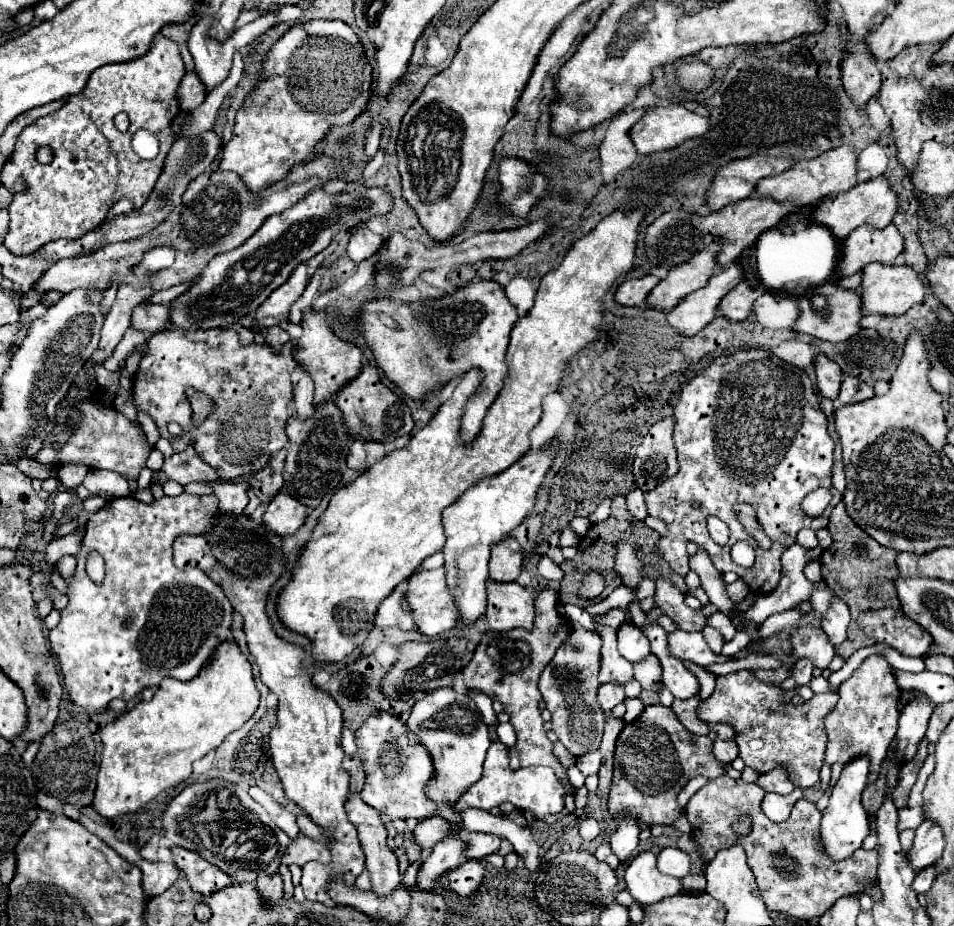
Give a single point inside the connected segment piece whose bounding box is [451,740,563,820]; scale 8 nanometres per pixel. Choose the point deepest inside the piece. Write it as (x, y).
(536, 789)

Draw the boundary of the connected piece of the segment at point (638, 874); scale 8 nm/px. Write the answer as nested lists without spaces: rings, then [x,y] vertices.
[[[641,852],[625,870],[625,884],[631,896],[641,904],[649,906],[667,896],[683,892],[681,880],[665,876],[657,870],[657,854]]]

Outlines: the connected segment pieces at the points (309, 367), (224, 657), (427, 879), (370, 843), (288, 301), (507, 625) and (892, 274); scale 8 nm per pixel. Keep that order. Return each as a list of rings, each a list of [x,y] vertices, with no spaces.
[[[317,308],[305,310],[301,318],[301,328],[303,328],[303,336],[297,342],[299,350],[295,354],[295,360],[311,374],[315,382],[315,402],[313,404],[321,404],[323,400],[333,398],[335,388],[339,388],[343,380],[349,380],[351,376],[355,376],[355,372],[359,372],[359,368],[363,366],[363,350],[357,344],[351,344],[339,338],[331,330],[325,310],[317,310]]]
[[[231,640],[229,644],[219,644],[219,650],[215,650],[215,656],[209,660],[209,664],[203,666],[195,680],[181,682],[175,678],[165,678],[149,702],[139,702],[131,712],[125,712],[101,730],[103,754],[93,800],[95,812],[107,820],[113,820],[117,816],[143,810],[159,794],[173,790],[175,786],[185,782],[191,776],[191,764],[203,758],[209,750],[215,750],[227,734],[239,730],[255,714],[257,706],[259,696],[251,678],[251,664],[239,652],[235,640]]]
[[[453,836],[435,844],[431,854],[423,858],[423,864],[417,876],[417,886],[421,890],[431,890],[435,880],[439,880],[439,876],[443,876],[447,868],[457,868],[459,864],[463,864],[465,850],[467,850],[467,842]]]
[[[351,794],[345,802],[345,810],[349,820],[355,824],[357,832],[359,832],[359,840],[361,840],[361,848],[365,852],[365,868],[371,872],[371,884],[373,884],[373,892],[377,892],[379,896],[385,896],[387,892],[391,892],[393,888],[397,888],[401,884],[401,874],[397,868],[397,858],[393,852],[389,852],[387,846],[387,830],[381,822],[379,812],[375,812],[373,806],[367,806],[359,794]]]
[[[301,262],[293,270],[289,280],[281,284],[277,290],[273,290],[269,298],[261,304],[261,308],[255,314],[255,320],[265,328],[271,328],[287,320],[291,304],[303,294],[305,286],[307,286],[307,262]]]
[[[487,580],[487,612],[491,630],[507,632],[513,628],[531,630],[535,614],[535,592],[517,582]]]
[[[867,264],[863,268],[863,312],[865,314],[887,314],[887,316],[899,316],[899,314],[905,314],[911,306],[915,304],[921,304],[923,298],[925,298],[925,292],[927,292],[927,286],[921,282],[919,274],[903,264],[903,266],[887,266],[887,264]]]

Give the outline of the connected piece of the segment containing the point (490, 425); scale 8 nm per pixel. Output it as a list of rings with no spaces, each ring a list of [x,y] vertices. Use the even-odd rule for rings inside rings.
[[[643,208],[629,212],[615,210],[613,214],[605,216],[587,236],[579,238],[553,272],[543,276],[533,308],[513,326],[511,344],[507,350],[509,378],[505,380],[505,386],[495,402],[489,406],[483,420],[483,430],[473,442],[461,440],[461,416],[465,404],[477,392],[475,388],[479,388],[483,382],[485,374],[479,368],[471,368],[465,374],[453,396],[443,402],[439,412],[425,428],[411,436],[405,448],[393,450],[381,462],[367,468],[355,482],[331,496],[327,510],[321,514],[311,534],[311,540],[303,548],[299,566],[293,570],[293,580],[279,594],[277,608],[279,618],[287,628],[311,638],[315,660],[339,662],[359,644],[363,644],[373,628],[379,604],[399,582],[409,578],[427,556],[441,552],[445,544],[441,512],[467,488],[471,488],[479,476],[493,476],[495,472],[509,468],[519,456],[523,456],[523,452],[527,452],[527,448],[531,448],[529,432],[543,416],[543,398],[551,392],[559,392],[561,380],[569,370],[569,360],[597,338],[599,326],[603,324],[603,296],[617,278],[629,274],[635,266],[637,234],[643,218]]]

